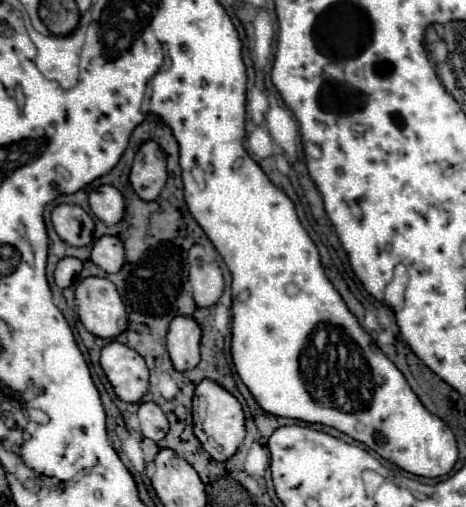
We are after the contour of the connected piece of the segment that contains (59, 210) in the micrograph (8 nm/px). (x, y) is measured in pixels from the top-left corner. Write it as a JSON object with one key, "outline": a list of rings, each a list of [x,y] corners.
{"outline":[[[59,204],[51,212],[51,222],[61,240],[71,246],[87,246],[93,238],[93,220],[91,216],[75,204]]]}

